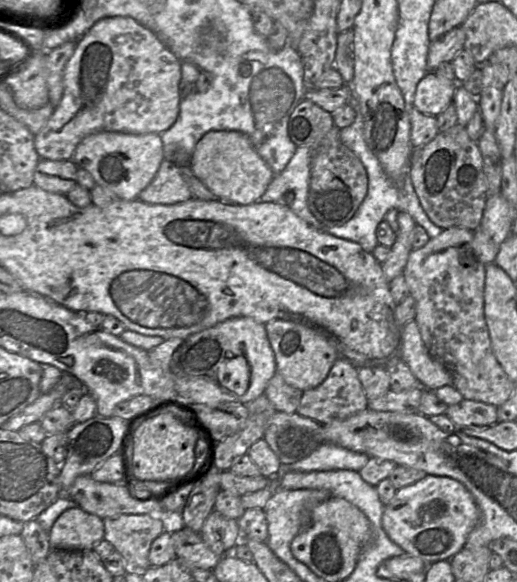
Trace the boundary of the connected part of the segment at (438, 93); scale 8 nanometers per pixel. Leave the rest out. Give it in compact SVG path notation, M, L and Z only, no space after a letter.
M428 71L417 85L413 106L423 114L437 116L453 103L457 84Z

